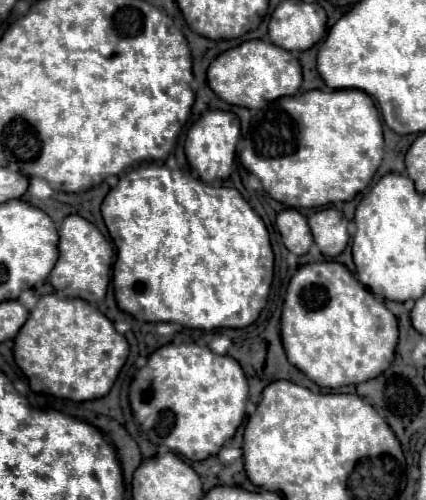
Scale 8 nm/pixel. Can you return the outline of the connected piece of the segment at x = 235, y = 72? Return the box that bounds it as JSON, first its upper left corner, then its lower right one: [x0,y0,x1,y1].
[207,39,301,109]

